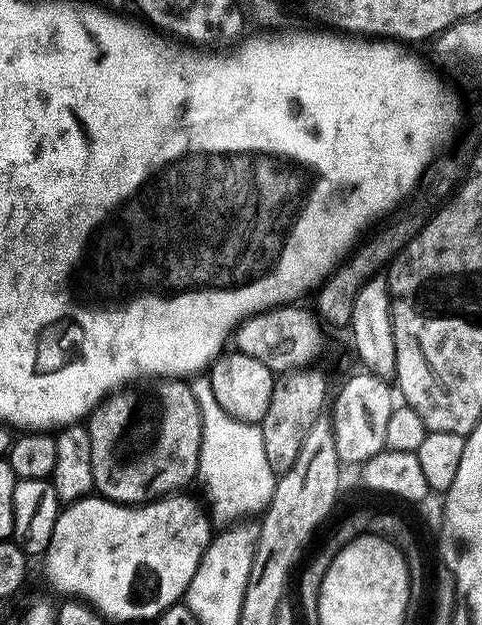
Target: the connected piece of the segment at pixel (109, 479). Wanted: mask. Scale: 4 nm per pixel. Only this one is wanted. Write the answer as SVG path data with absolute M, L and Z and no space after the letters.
M165 378L160 384L161 392L157 388L137 388L141 386L129 386L124 390L110 392L87 417L93 486L106 500L130 506L148 504L184 489L181 487L197 476L201 453L199 402L195 402L193 389L184 379Z

